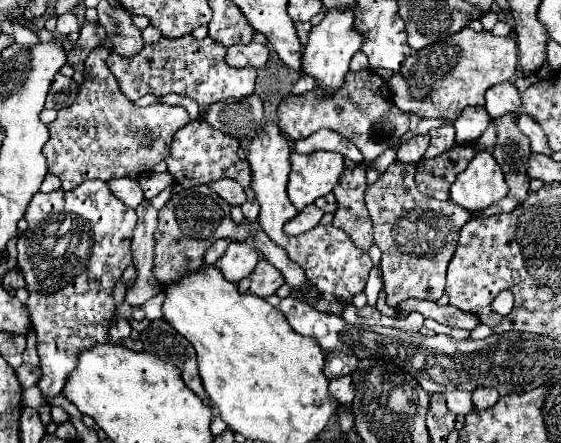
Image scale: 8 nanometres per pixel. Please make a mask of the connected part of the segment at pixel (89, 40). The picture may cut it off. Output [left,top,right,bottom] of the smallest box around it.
[67,21,101,75]

